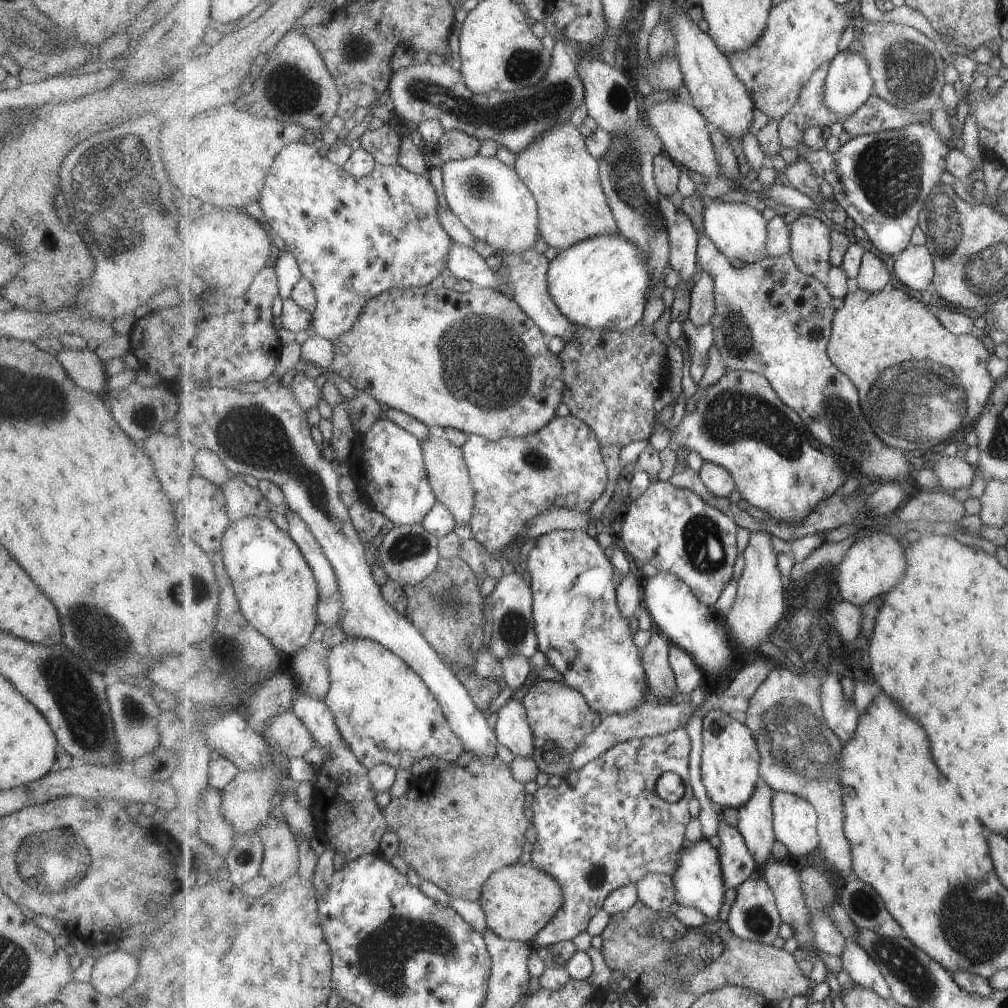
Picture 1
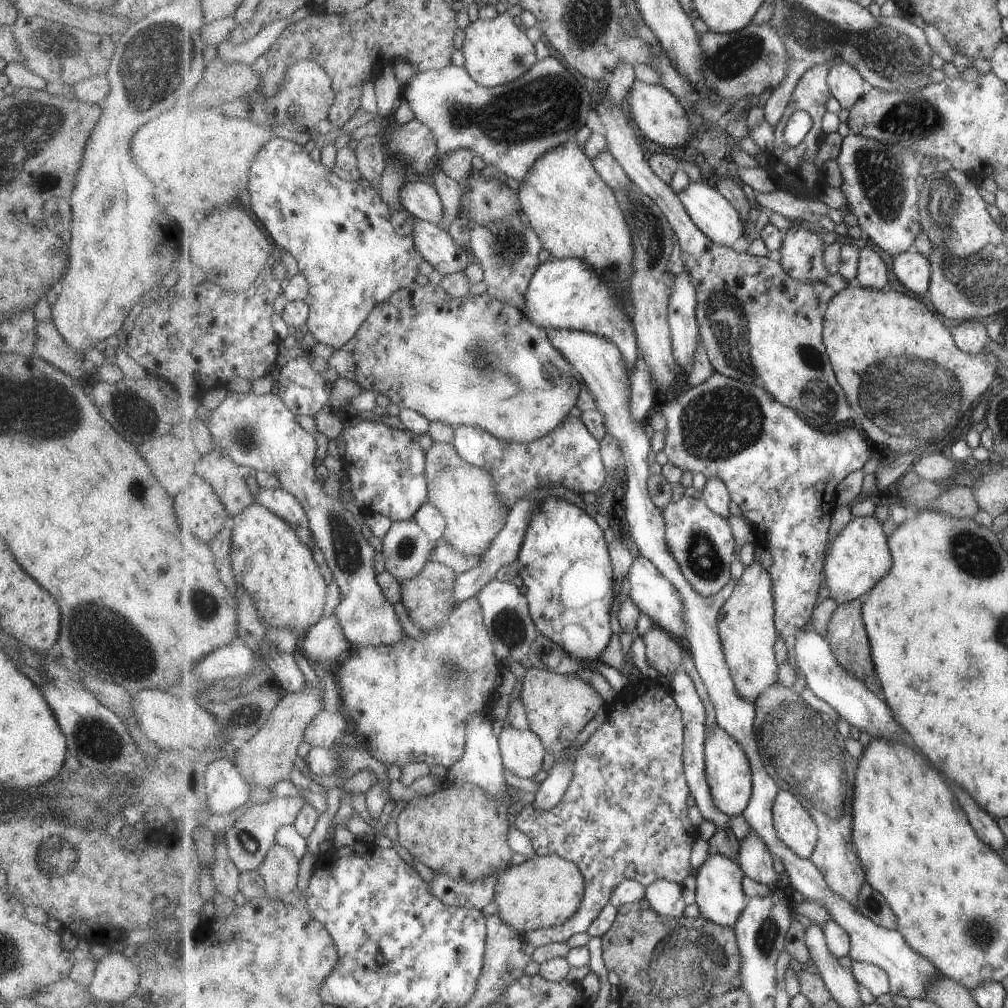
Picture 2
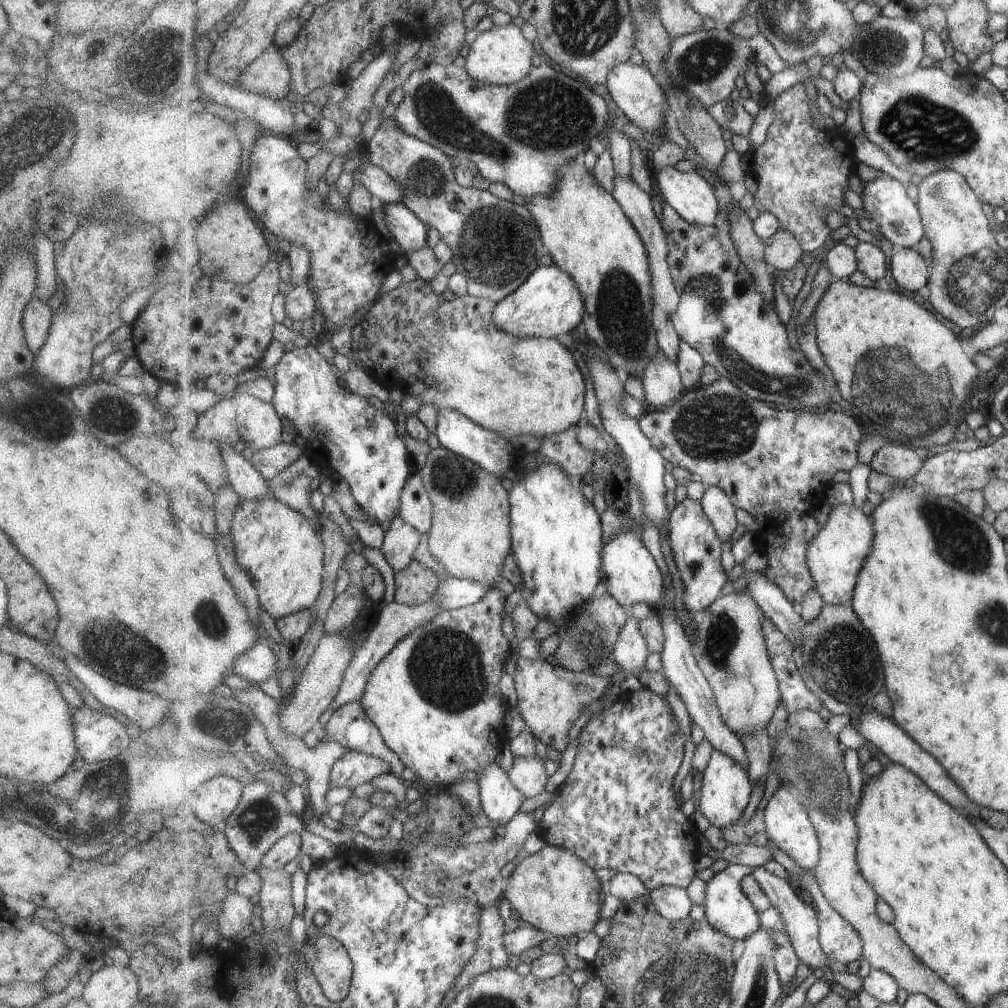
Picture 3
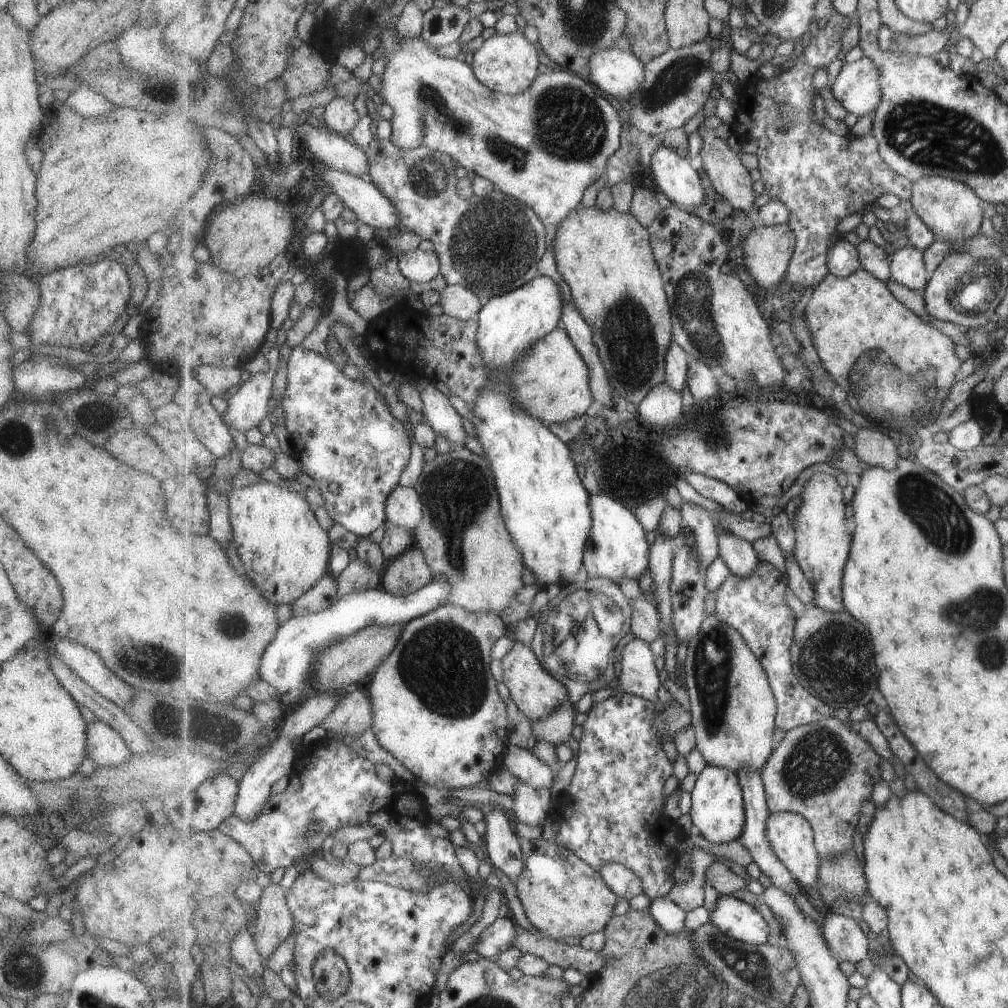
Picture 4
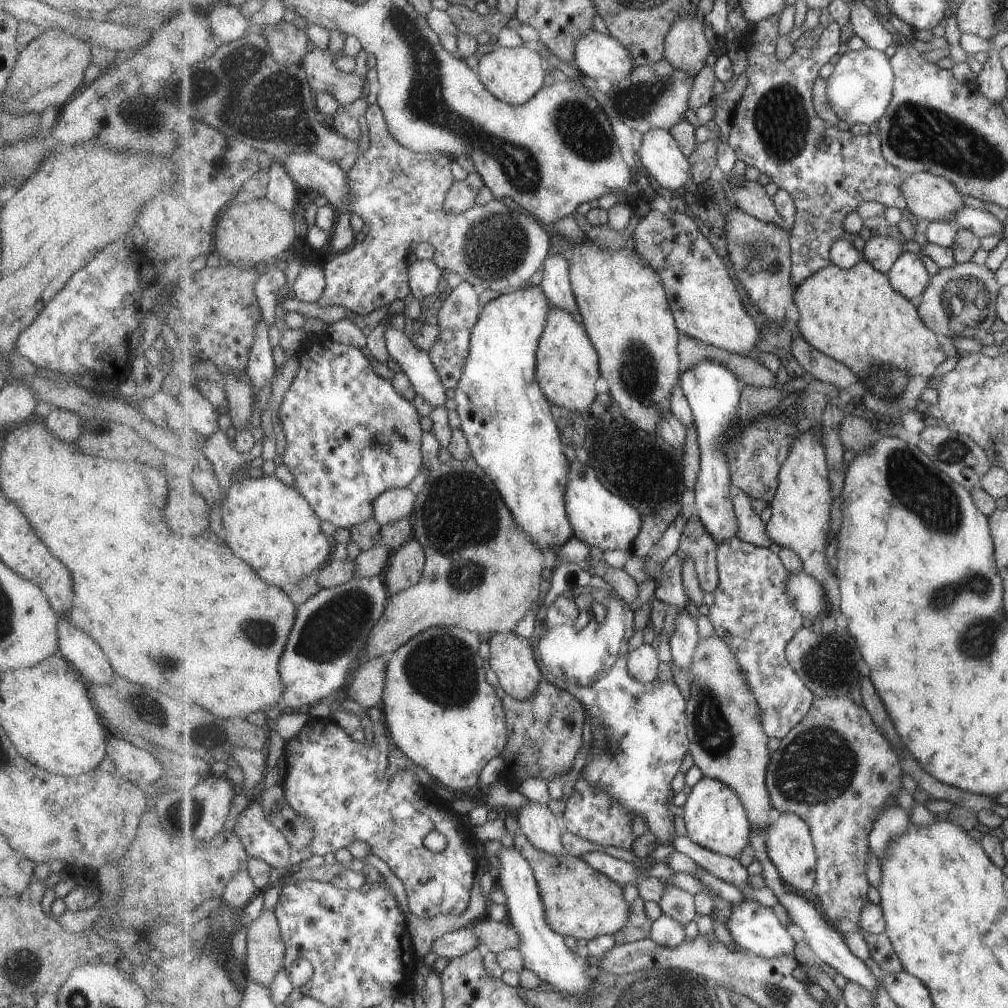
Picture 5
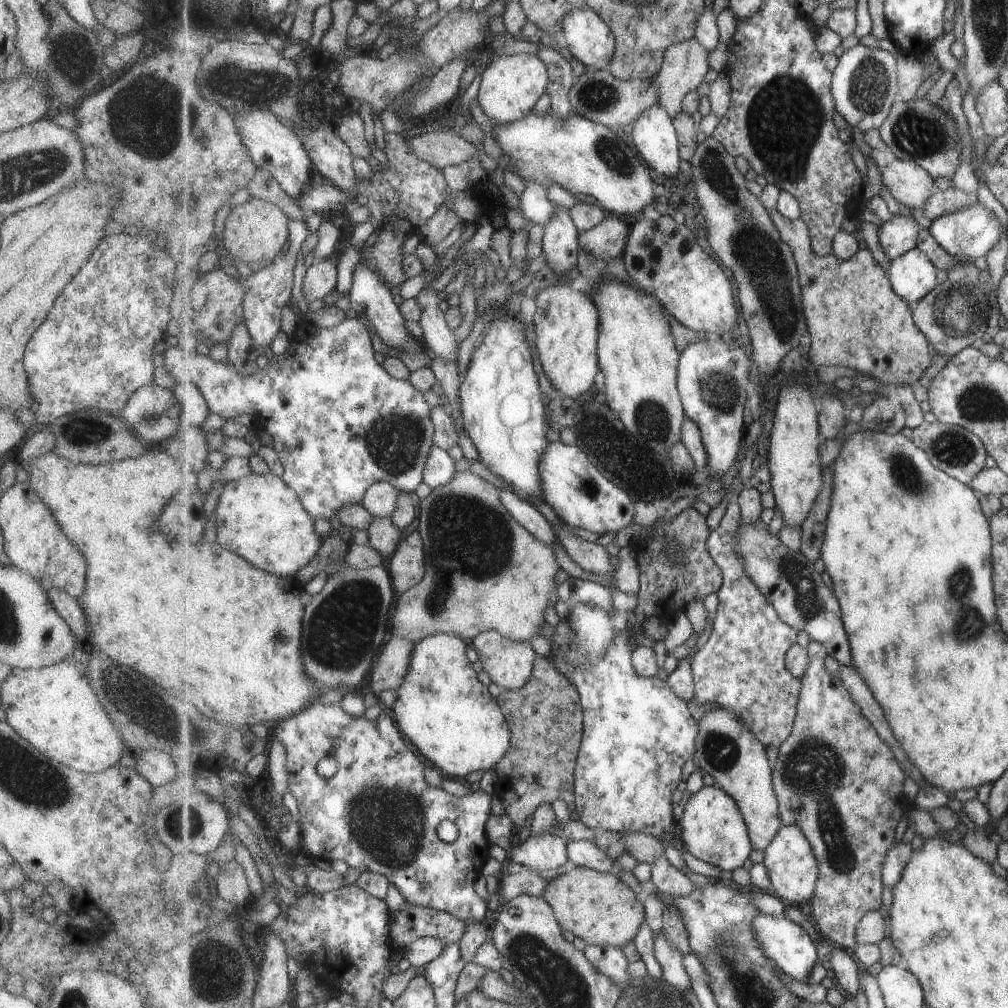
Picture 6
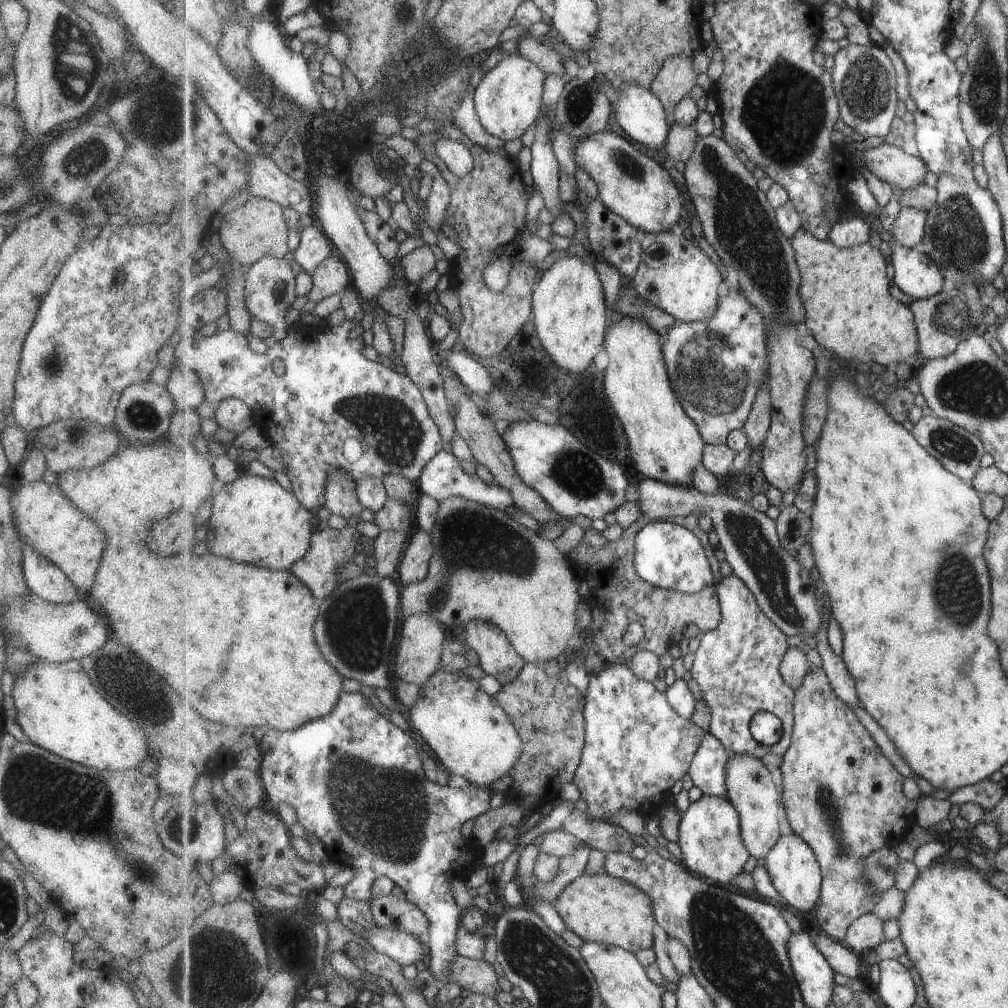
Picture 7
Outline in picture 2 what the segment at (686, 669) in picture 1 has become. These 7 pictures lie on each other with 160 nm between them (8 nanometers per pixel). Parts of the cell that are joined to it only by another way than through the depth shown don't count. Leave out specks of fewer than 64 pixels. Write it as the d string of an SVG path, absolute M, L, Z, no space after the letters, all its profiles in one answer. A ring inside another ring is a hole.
M684 670L679 671L674 675L671 680L671 693L676 698L677 704L680 705L681 710L684 712L684 721L686 726L686 733L684 734L684 763L686 766L686 775L689 779L689 786L692 790L691 794L695 798L696 805L703 814L703 818L710 820L716 828L729 828L730 816L723 811L720 811L713 800L713 795L710 789L710 784L706 773L706 746L705 741L707 738L707 710L705 704L695 688L695 680L687 674Z

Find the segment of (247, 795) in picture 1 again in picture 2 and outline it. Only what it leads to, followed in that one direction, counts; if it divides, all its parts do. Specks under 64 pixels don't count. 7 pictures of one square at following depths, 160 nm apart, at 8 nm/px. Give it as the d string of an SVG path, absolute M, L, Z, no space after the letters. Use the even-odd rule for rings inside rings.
M308 684L301 692L285 692L283 700L279 706L272 712L271 718L267 724L246 743L239 745L235 752L235 764L241 768L241 774L245 780L249 780L251 786L259 784L263 788L275 786L281 780L289 780L291 772L295 768L295 758L297 750L303 744L304 732L308 724L316 718L325 708L319 690L315 690L311 684Z

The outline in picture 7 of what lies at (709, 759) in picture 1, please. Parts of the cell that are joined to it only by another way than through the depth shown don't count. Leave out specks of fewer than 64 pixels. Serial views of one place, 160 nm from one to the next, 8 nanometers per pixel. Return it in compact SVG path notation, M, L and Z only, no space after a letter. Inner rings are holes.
M703 794L698 801L690 803L680 822L679 844L684 854L683 865L720 886L739 876L752 855L742 836L740 812L730 799L717 795Z

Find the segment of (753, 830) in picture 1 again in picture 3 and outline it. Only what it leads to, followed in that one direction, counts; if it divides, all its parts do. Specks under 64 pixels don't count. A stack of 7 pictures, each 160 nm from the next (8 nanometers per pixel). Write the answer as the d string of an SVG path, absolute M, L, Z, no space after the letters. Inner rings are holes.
M766 865L758 866L753 869L752 875L757 879L757 882L763 887L767 896L774 904L773 908L779 912L785 924L787 934L792 938L793 946L796 953L800 956L801 962L806 962L809 965L809 970L813 968L823 968L825 970L834 970L829 968L829 957L821 944L819 944L819 920L817 920L816 910L811 908L811 905L805 904L793 890L793 886L789 881L773 874Z

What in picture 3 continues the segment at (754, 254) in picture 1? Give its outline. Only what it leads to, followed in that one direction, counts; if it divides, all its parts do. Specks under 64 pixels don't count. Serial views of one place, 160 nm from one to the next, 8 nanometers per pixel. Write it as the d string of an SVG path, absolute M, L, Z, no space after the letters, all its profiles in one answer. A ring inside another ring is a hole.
M676 166L663 167L660 171L655 170L657 192L661 192L661 198L668 200L668 203L679 212L685 220L691 224L701 225L702 227L719 226L721 222L721 204L715 197L713 186L707 182L701 174L696 171L683 172Z

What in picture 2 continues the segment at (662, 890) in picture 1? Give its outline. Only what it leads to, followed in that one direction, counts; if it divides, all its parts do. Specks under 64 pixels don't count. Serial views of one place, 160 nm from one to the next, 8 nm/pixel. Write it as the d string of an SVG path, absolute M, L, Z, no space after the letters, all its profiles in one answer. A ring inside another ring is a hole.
M659 879L646 887L646 897L650 900L652 908L661 915L679 918L684 915L684 910L688 905L683 891L681 884L667 879Z

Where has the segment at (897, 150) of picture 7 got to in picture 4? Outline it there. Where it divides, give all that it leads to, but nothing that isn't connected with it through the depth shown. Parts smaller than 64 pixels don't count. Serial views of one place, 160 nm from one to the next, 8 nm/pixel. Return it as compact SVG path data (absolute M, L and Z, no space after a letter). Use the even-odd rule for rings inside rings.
M933 175L914 182L912 191L911 202L915 214L919 215L930 229L933 229L937 239L963 245L979 232L985 220L987 203L968 184Z

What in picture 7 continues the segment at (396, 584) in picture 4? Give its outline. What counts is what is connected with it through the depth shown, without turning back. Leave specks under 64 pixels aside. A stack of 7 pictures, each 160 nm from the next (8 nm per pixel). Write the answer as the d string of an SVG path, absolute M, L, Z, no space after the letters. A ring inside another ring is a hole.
M420 529L406 545L405 555L400 563L401 583L406 586L423 582L429 576L435 552L430 532Z

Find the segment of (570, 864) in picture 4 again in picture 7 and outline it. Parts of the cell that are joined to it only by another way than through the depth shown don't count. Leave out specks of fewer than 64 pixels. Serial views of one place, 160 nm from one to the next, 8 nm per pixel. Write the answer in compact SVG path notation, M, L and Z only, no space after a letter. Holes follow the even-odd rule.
M583 874L565 888L553 905L566 927L583 941L616 945L631 953L653 946L658 923L653 901L629 880L609 874Z

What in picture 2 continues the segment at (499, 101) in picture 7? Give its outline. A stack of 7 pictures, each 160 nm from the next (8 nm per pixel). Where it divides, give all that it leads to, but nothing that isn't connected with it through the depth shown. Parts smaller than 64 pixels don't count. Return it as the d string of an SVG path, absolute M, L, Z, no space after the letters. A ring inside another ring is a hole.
M506 12L497 13L492 19L480 19L470 22L465 28L462 54L465 56L464 66L470 75L484 87L496 87L512 83L535 66L537 52L535 43L529 40L518 19Z

